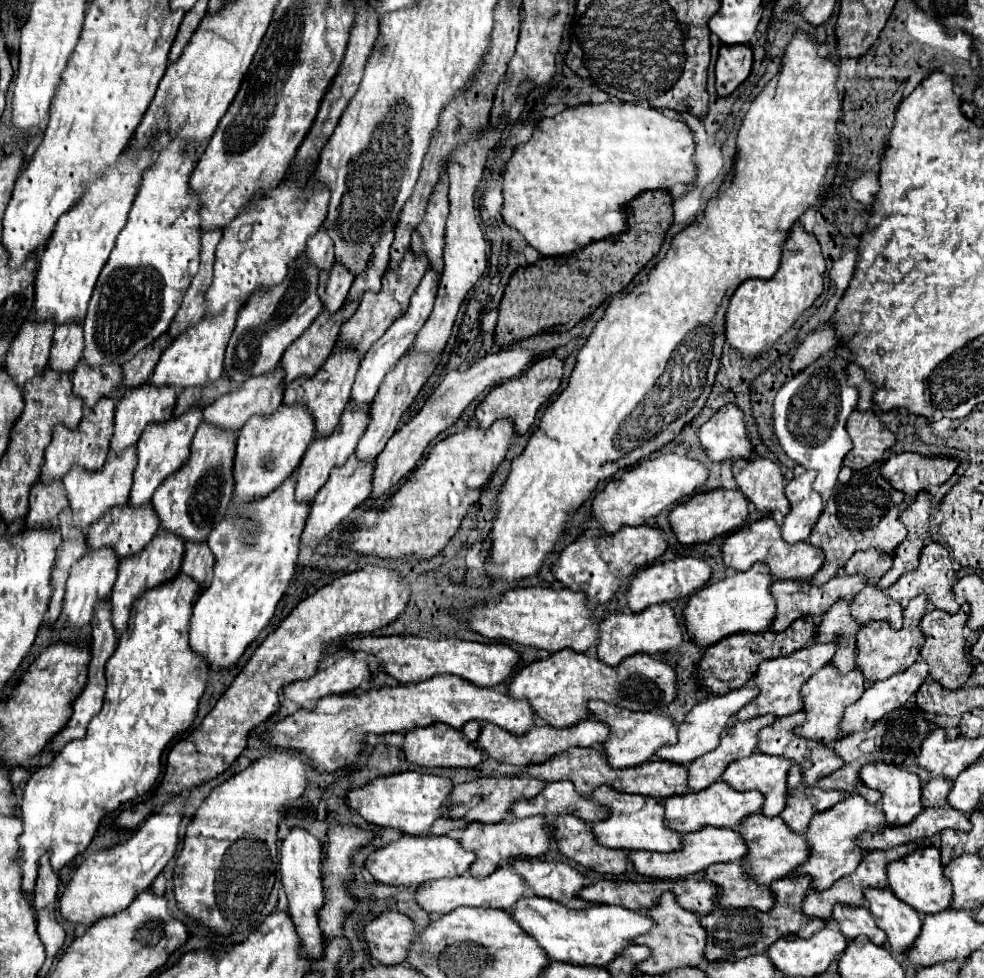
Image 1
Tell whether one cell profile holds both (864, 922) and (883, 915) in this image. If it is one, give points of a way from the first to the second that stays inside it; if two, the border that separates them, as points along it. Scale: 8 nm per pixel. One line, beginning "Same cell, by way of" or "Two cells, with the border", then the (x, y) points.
Two cells, with the border (866, 905), (870, 913), (872, 913), (876, 925), (886, 933), (887, 946)

